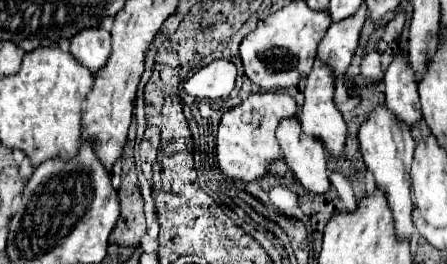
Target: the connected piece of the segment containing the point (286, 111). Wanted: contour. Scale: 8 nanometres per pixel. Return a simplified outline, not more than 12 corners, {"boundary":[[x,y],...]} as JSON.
{"boundary":[[260,91],[222,115],[224,175],[262,177],[280,157],[276,127],[294,117],[290,95]]}

